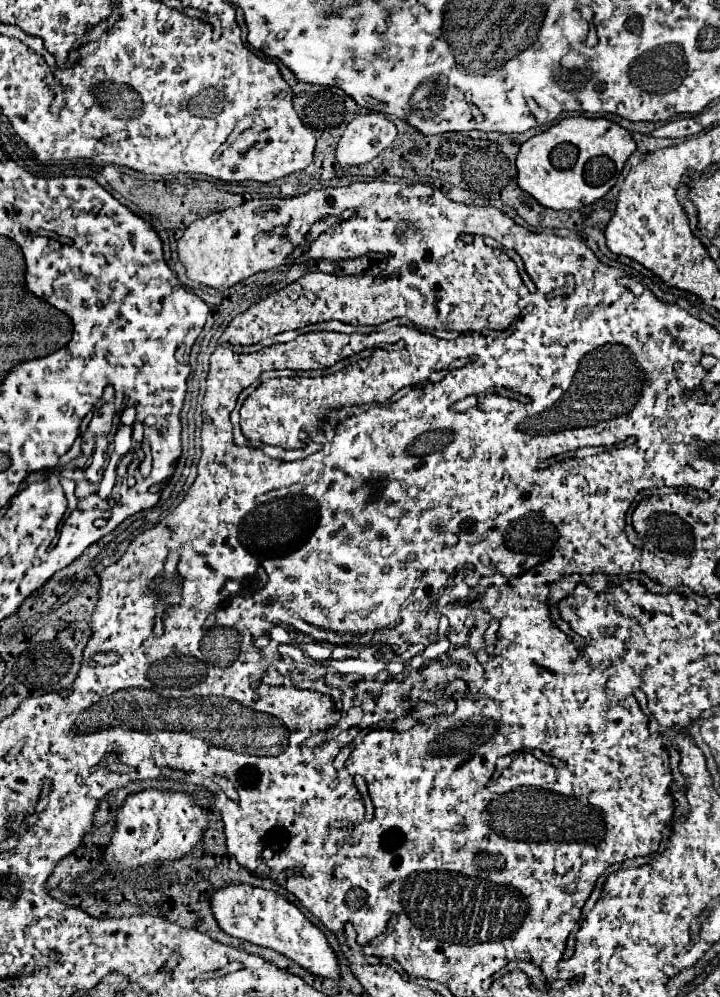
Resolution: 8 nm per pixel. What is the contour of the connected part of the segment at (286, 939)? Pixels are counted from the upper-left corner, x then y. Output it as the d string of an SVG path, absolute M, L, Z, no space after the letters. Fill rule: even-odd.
M227 884L211 894L211 912L219 928L229 936L271 948L297 962L305 970L313 972L315 976L341 980L337 956L329 946L325 934L317 926L313 926L307 916L281 894L251 884Z

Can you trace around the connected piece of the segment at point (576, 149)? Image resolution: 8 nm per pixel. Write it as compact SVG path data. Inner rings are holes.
M567 116L521 144L517 154L517 184L545 208L579 210L597 202L615 186L633 152L635 142L631 134L619 124L605 118Z

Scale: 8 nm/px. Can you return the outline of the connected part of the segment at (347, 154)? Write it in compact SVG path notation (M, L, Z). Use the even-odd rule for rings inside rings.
M371 112L347 124L336 147L336 160L343 166L371 162L397 136L397 128L383 114Z

